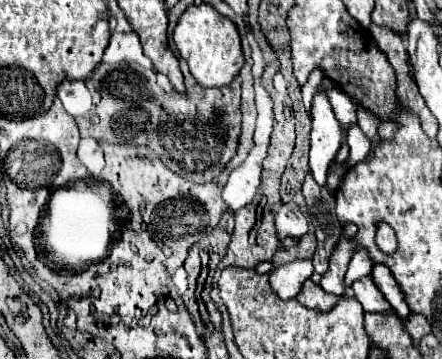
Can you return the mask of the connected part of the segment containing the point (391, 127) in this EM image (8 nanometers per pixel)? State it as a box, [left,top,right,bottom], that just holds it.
[379,120,397,140]

